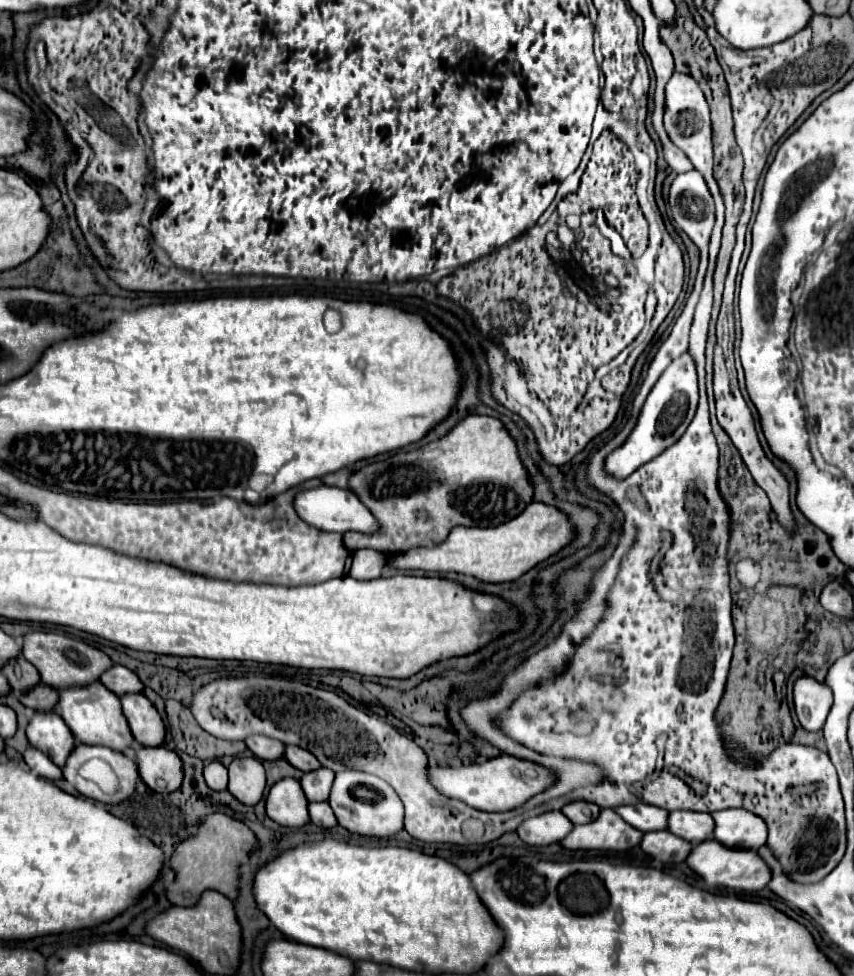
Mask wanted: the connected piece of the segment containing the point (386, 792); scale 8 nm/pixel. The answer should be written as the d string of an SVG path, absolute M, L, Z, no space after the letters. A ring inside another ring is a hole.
M352 769L336 773L328 803L334 809L338 823L350 833L358 833L366 837L390 837L404 829L404 807L400 797L388 783L384 783L376 775L368 775Z

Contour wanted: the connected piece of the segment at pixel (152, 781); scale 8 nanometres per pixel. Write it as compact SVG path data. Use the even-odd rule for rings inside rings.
M142 747L136 751L142 781L156 793L172 793L180 789L184 767L178 753L166 747Z

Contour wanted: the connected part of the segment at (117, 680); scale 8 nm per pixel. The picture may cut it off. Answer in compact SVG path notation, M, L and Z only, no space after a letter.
M114 665L110 671L106 671L102 675L100 681L116 695L128 695L128 693L142 693L144 691L144 685L136 677L136 673L132 673L130 669L126 669L122 665Z

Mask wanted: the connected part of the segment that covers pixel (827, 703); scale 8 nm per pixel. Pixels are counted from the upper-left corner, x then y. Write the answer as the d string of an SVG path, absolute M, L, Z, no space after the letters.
M798 677L794 683L794 707L804 729L822 729L832 707L832 691L826 683L816 683L812 677Z

